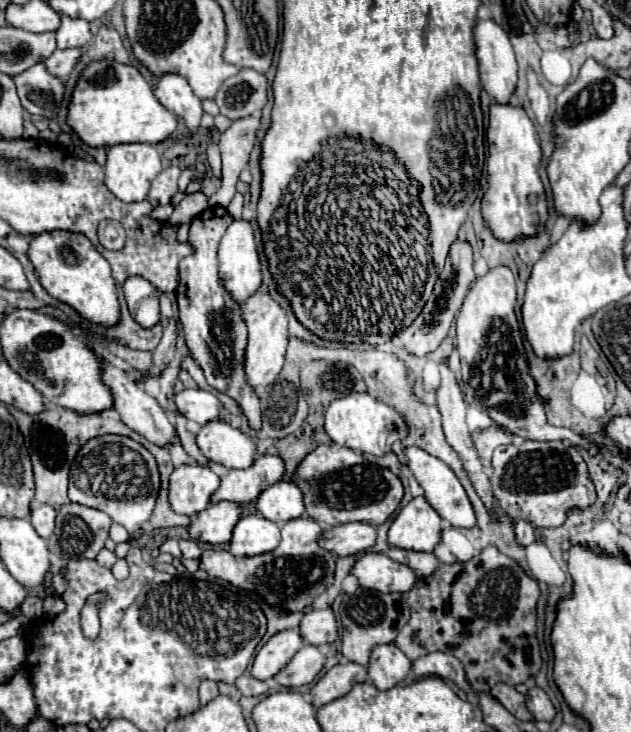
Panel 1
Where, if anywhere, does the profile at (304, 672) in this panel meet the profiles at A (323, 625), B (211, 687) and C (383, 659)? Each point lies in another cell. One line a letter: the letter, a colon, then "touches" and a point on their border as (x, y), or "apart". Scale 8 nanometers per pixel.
A: touches (314, 645)
B: apart
C: apart

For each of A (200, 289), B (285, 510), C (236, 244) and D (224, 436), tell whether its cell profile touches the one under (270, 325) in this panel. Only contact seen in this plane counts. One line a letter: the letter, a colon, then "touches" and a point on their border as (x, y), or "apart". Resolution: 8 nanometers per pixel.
A: touches (243, 351)
B: apart
C: touches (250, 297)
D: apart

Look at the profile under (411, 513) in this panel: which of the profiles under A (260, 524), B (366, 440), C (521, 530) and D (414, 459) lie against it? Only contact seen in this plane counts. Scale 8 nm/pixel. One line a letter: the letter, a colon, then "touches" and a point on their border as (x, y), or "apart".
A: apart
B: apart
C: apart
D: touches (434, 509)

